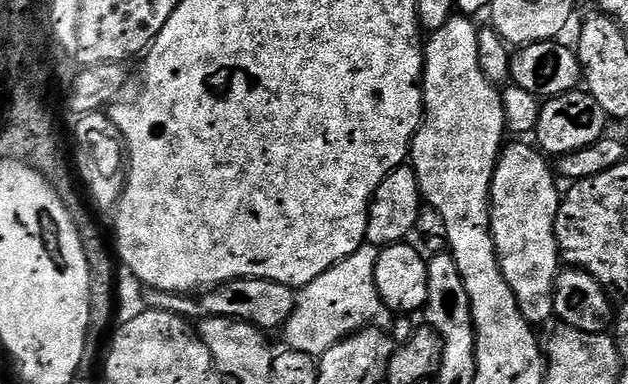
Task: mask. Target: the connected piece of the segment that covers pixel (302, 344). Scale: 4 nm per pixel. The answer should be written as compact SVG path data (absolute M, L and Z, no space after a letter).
M363 243L355 253L336 263L324 275L301 286L294 299L294 310L284 326L285 344L289 348L312 355L315 359L336 347L339 341L367 328L380 310L376 291L376 259L378 249Z

